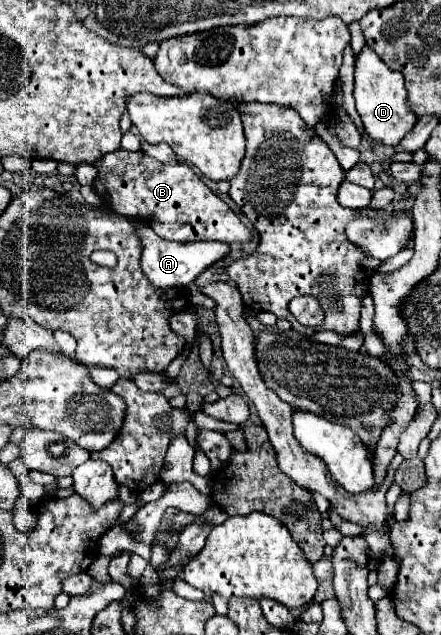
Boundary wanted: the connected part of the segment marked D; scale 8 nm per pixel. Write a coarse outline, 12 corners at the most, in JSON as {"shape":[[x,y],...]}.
{"shape":[[369,48],[355,56],[365,132],[397,146],[415,126],[401,72]]}

